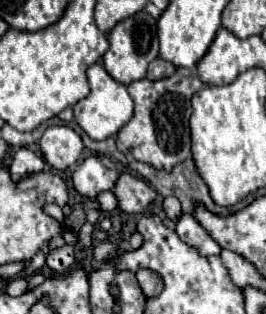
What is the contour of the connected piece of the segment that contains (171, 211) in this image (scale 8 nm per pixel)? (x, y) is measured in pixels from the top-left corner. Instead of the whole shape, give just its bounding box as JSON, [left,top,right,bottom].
[162,197,182,221]

